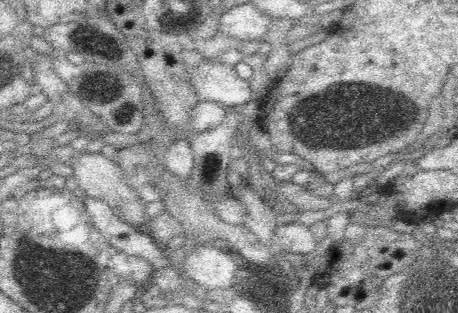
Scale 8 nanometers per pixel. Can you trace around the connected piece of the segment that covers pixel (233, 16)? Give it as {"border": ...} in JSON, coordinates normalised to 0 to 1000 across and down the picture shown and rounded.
{"border":[[[541,3],[485,42],[474,96],[528,134],[570,128],[592,64],[594,54],[581,51],[555,10]]]}

